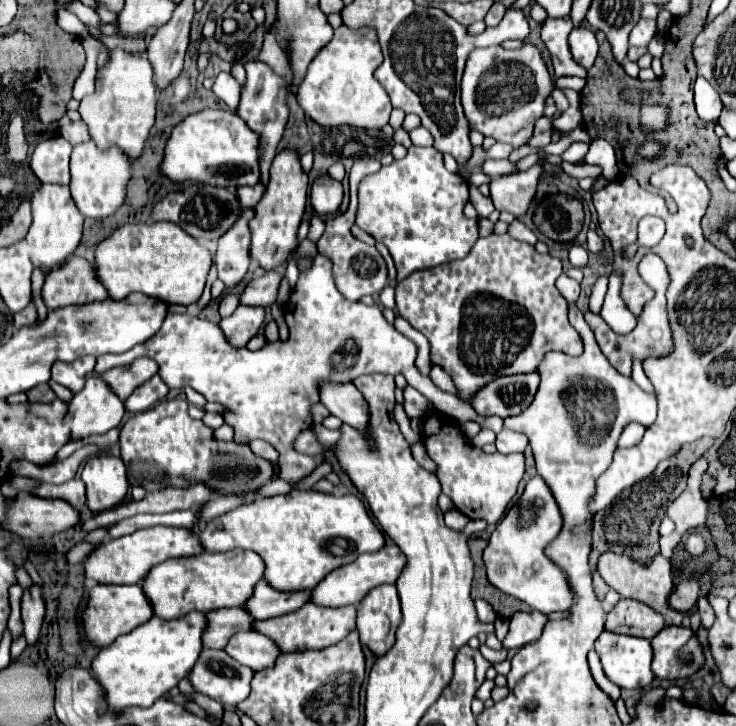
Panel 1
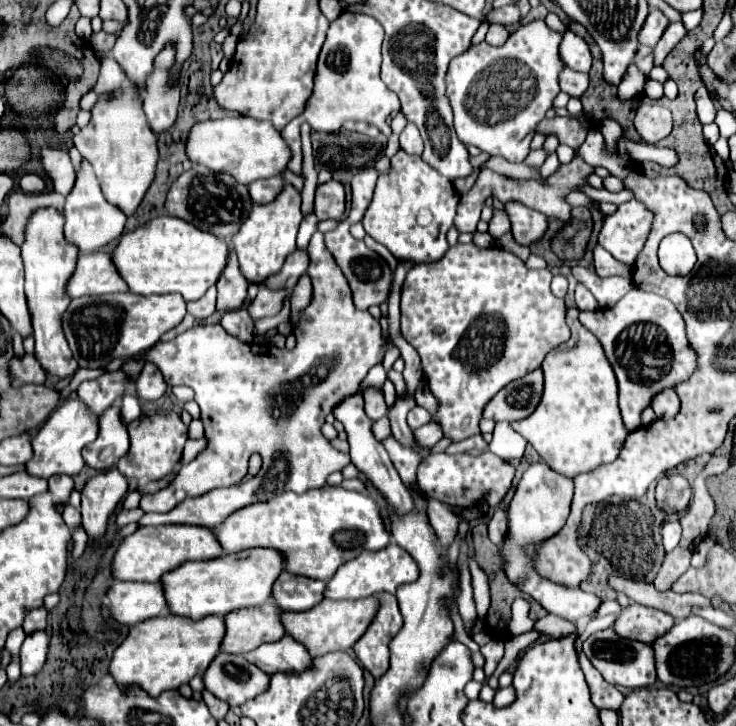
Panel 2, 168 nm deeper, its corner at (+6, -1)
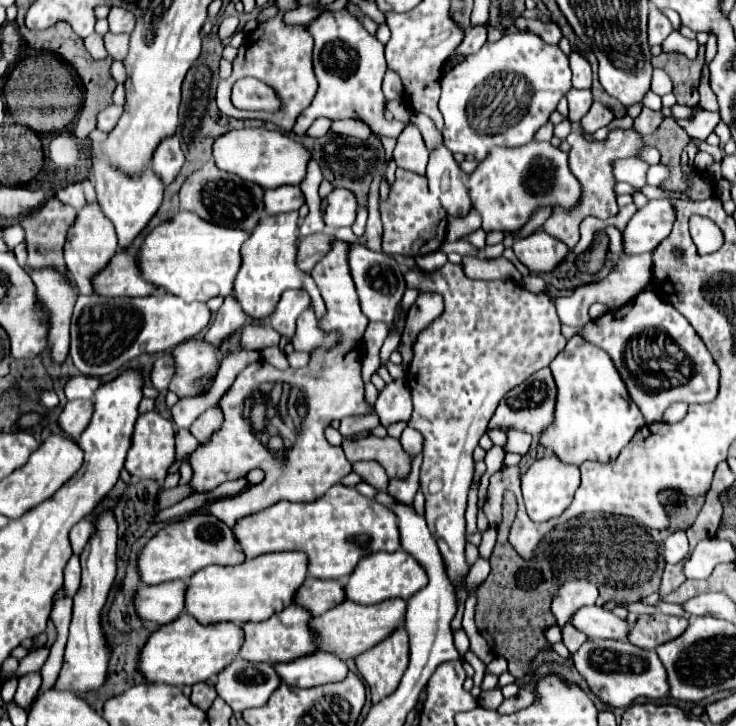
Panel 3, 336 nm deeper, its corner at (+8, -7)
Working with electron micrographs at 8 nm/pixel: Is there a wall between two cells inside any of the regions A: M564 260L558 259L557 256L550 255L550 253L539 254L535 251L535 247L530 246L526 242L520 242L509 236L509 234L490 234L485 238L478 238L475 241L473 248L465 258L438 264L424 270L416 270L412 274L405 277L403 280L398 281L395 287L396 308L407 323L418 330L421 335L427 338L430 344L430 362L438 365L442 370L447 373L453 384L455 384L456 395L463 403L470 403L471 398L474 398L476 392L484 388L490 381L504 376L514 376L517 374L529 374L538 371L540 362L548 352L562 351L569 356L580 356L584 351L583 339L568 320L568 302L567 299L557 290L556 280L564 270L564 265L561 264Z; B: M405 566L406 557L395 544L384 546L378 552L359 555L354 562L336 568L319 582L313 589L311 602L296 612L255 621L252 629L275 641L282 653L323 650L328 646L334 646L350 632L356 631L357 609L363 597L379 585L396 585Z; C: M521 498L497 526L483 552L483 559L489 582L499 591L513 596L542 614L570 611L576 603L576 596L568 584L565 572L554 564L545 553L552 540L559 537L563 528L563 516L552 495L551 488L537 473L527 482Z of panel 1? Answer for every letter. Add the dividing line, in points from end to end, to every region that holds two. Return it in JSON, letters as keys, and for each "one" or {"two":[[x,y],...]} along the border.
{"A":"one","B":{"two":[[312,600],[314,603],[326,607],[341,607],[350,604],[357,606]]},"C":"one"}

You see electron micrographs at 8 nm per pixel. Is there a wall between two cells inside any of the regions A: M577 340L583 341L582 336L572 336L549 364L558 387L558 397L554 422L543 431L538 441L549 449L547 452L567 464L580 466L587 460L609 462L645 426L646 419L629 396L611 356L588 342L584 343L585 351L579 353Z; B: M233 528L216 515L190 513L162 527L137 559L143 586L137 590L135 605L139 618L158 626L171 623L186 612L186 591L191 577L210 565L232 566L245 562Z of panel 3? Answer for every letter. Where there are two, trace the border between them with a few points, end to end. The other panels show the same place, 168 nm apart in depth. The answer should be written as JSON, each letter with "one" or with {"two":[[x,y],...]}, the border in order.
{"A":"one","B":{"two":[[187,582],[181,579],[173,579],[143,585]]}}

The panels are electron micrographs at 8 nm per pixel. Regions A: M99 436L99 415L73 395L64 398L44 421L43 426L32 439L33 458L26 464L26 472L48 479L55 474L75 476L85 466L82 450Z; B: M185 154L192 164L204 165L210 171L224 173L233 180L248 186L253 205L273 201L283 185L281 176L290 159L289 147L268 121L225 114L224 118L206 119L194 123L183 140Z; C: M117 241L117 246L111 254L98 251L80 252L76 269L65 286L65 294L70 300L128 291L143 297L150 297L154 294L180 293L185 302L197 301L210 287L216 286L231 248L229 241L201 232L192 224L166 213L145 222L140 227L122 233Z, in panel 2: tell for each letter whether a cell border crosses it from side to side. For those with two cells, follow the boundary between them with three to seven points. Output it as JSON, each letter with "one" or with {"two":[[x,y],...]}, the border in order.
{"A":"one","B":{"two":[[280,175],[253,180],[247,185]]},"C":{"two":[[110,254],[113,269],[124,282],[127,290]]}}

